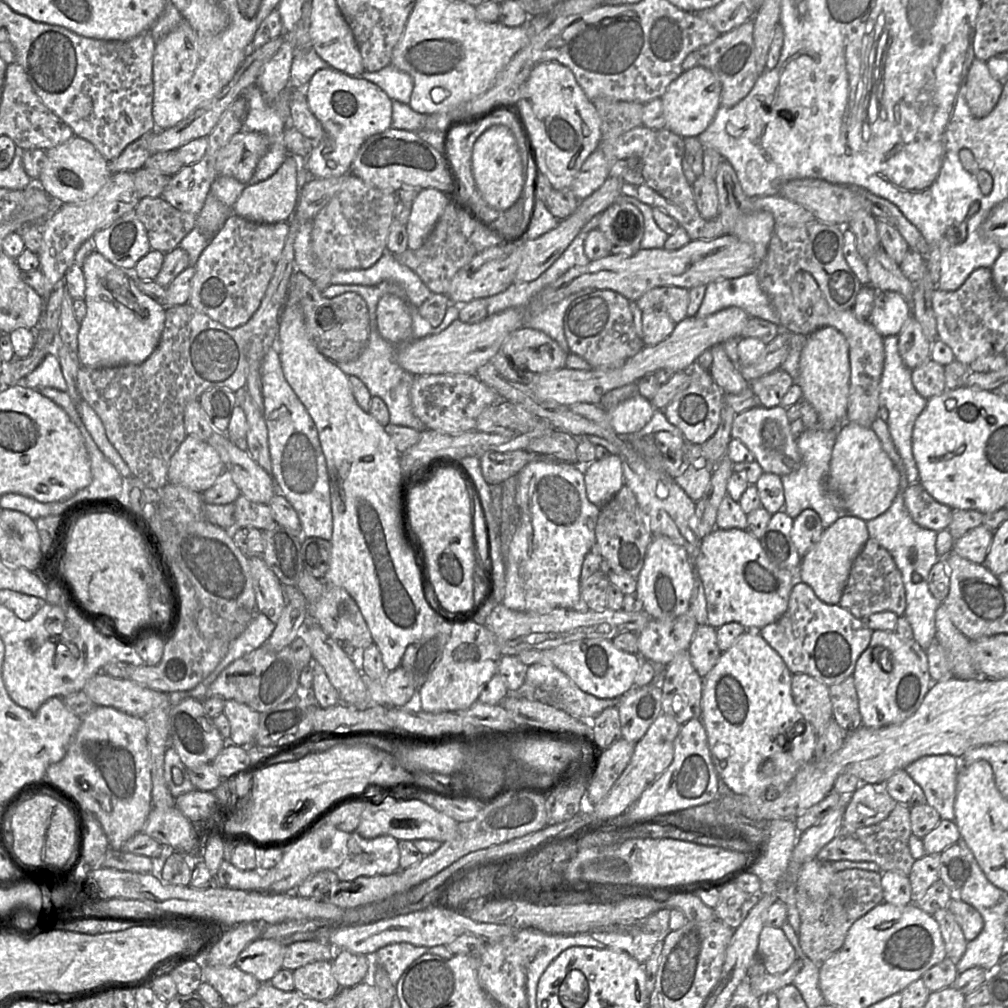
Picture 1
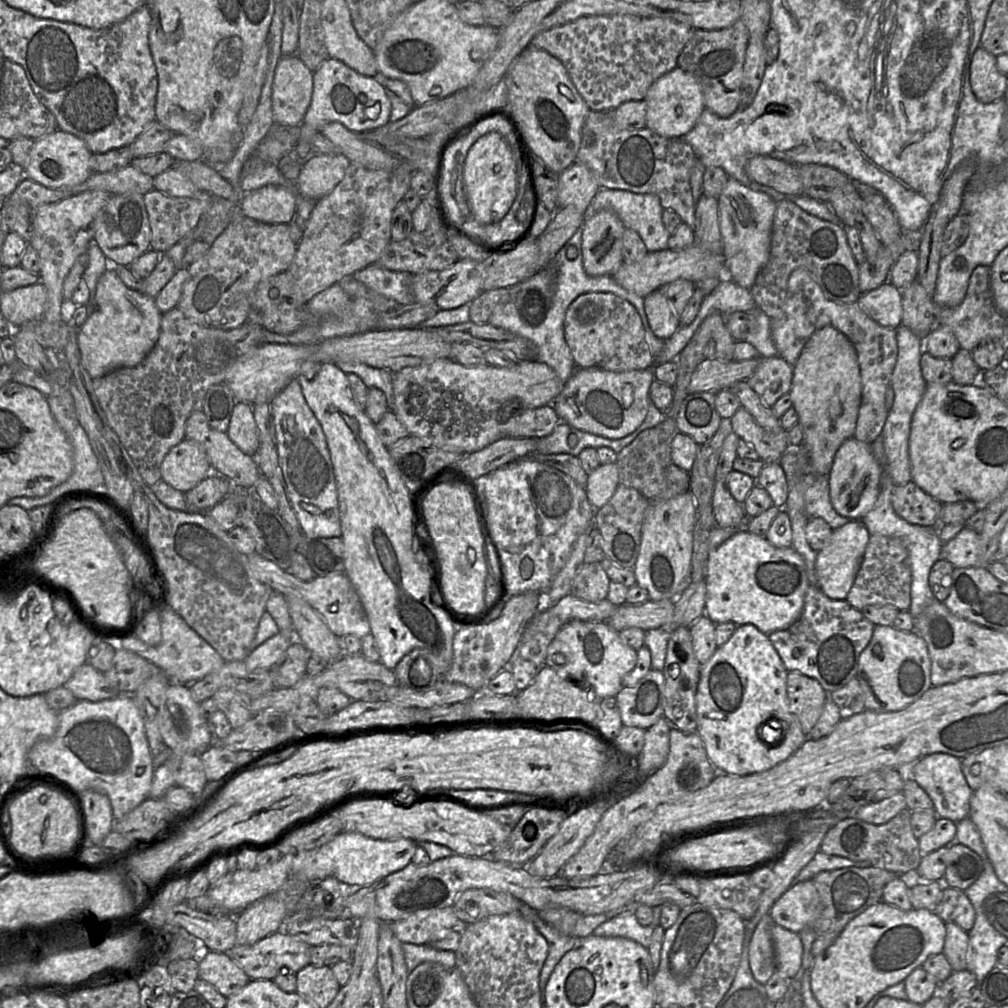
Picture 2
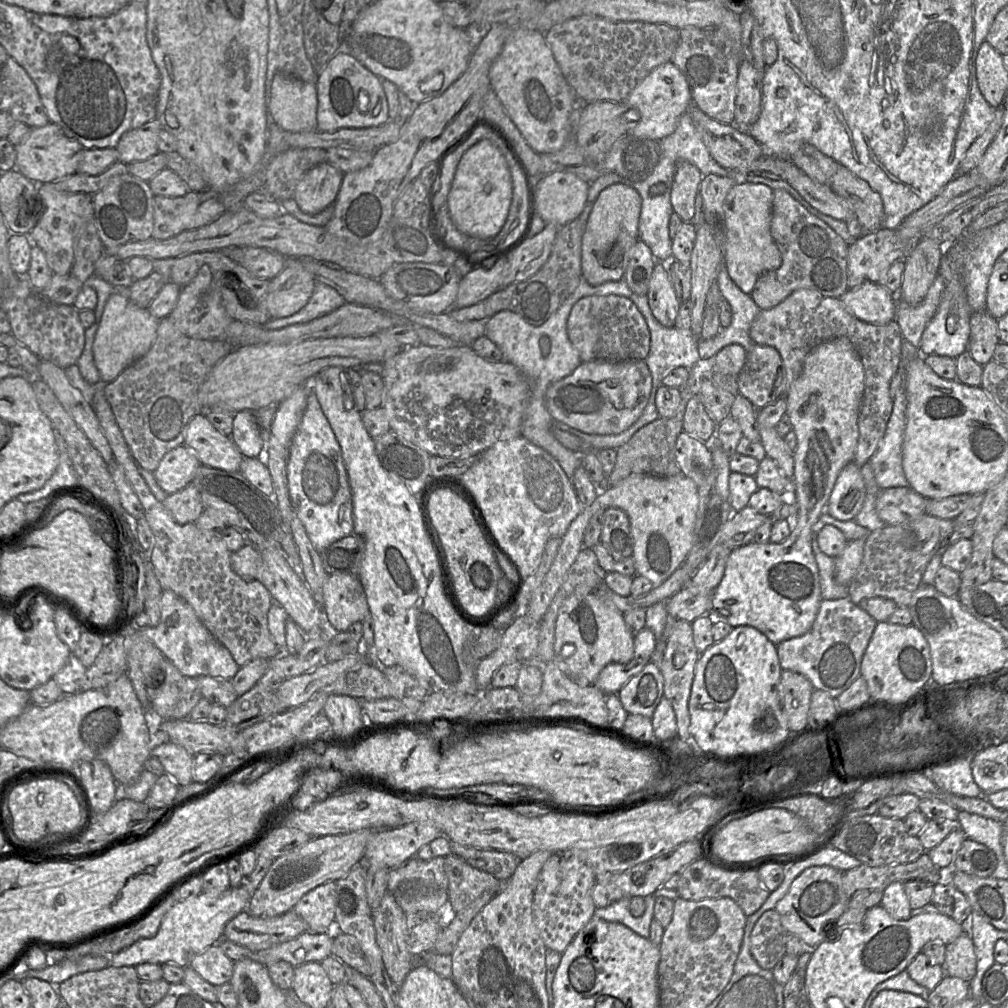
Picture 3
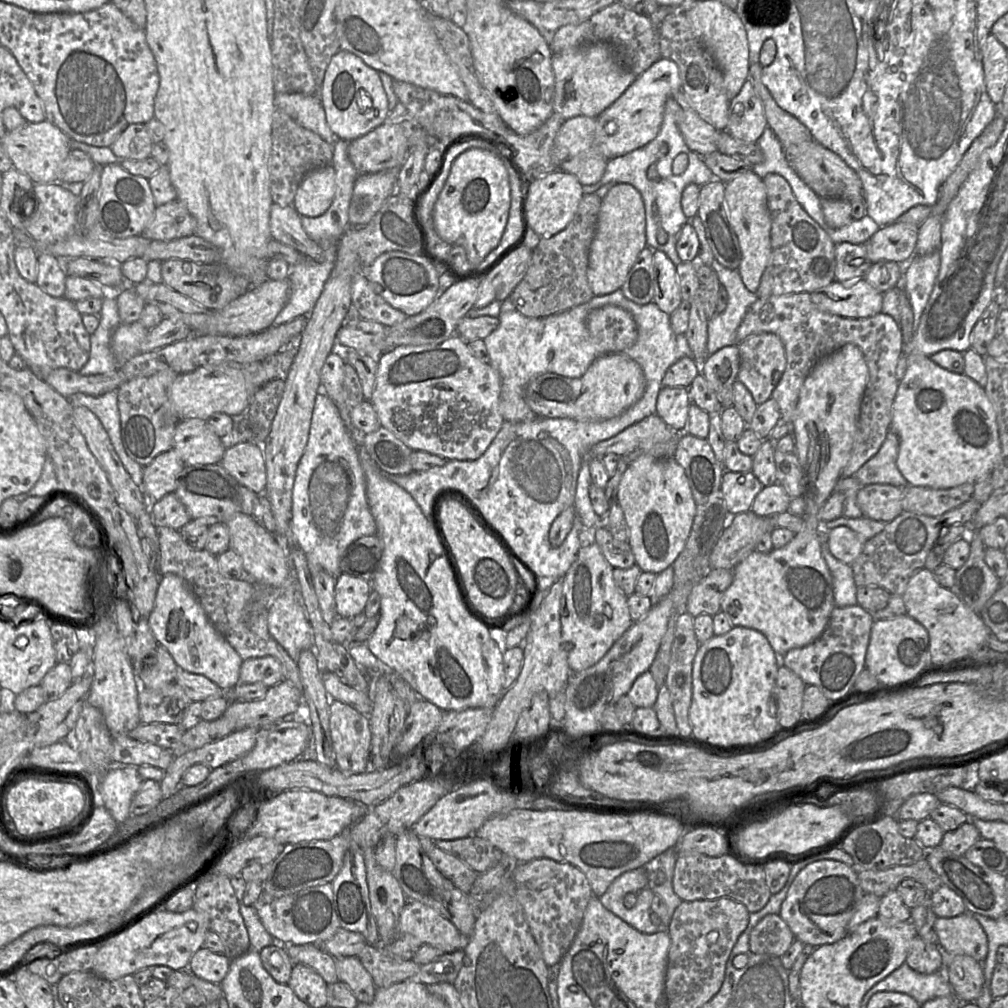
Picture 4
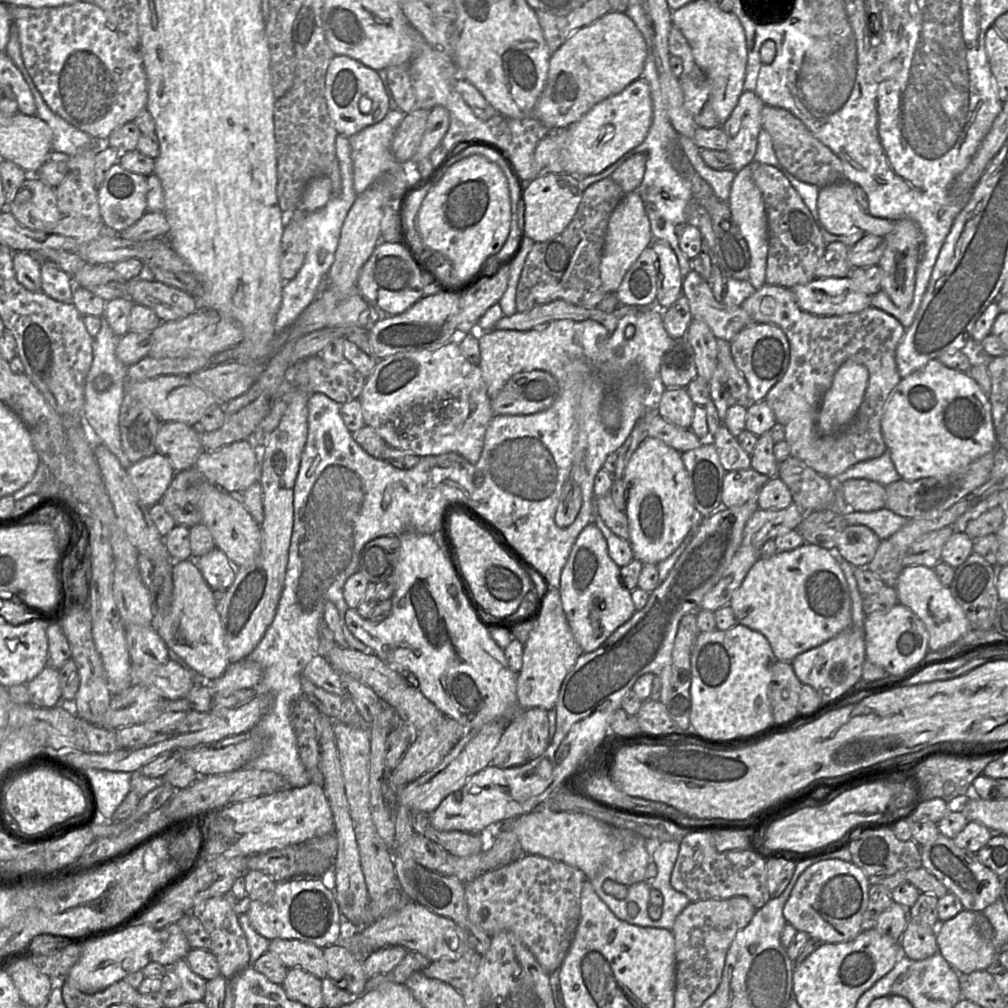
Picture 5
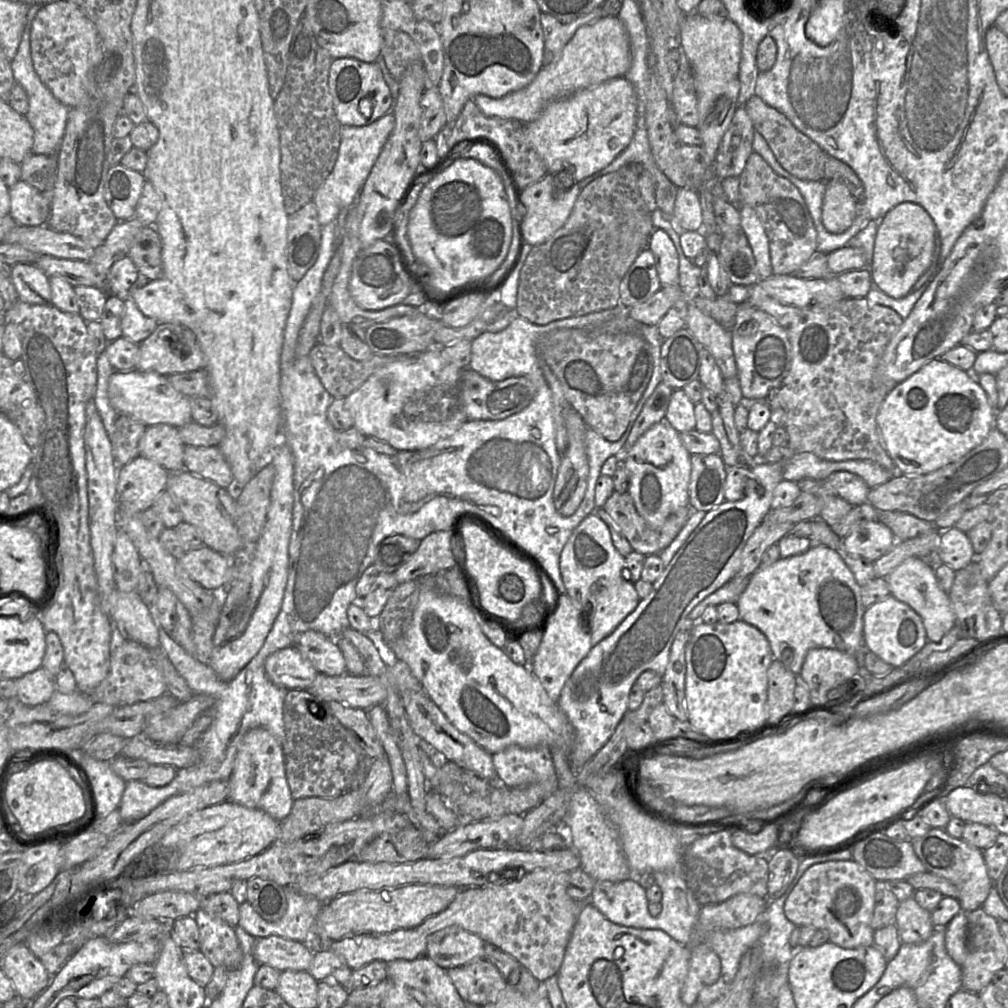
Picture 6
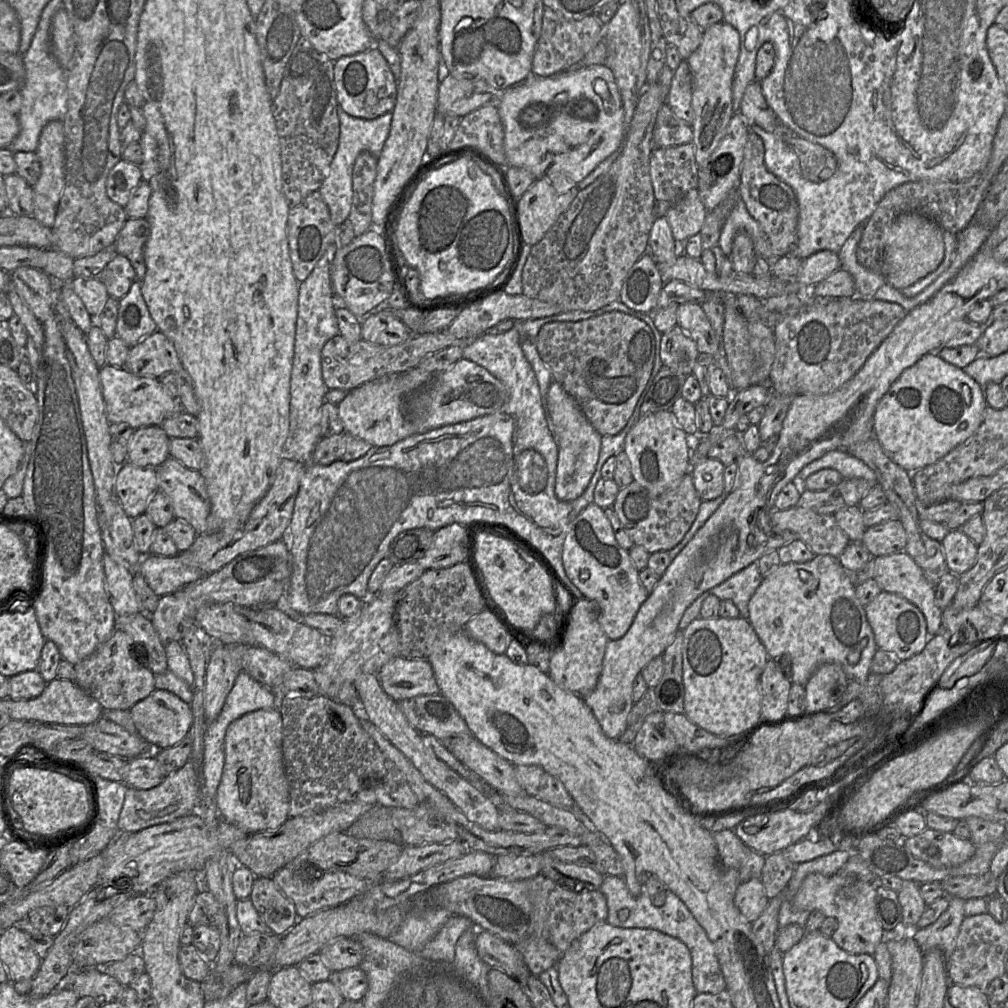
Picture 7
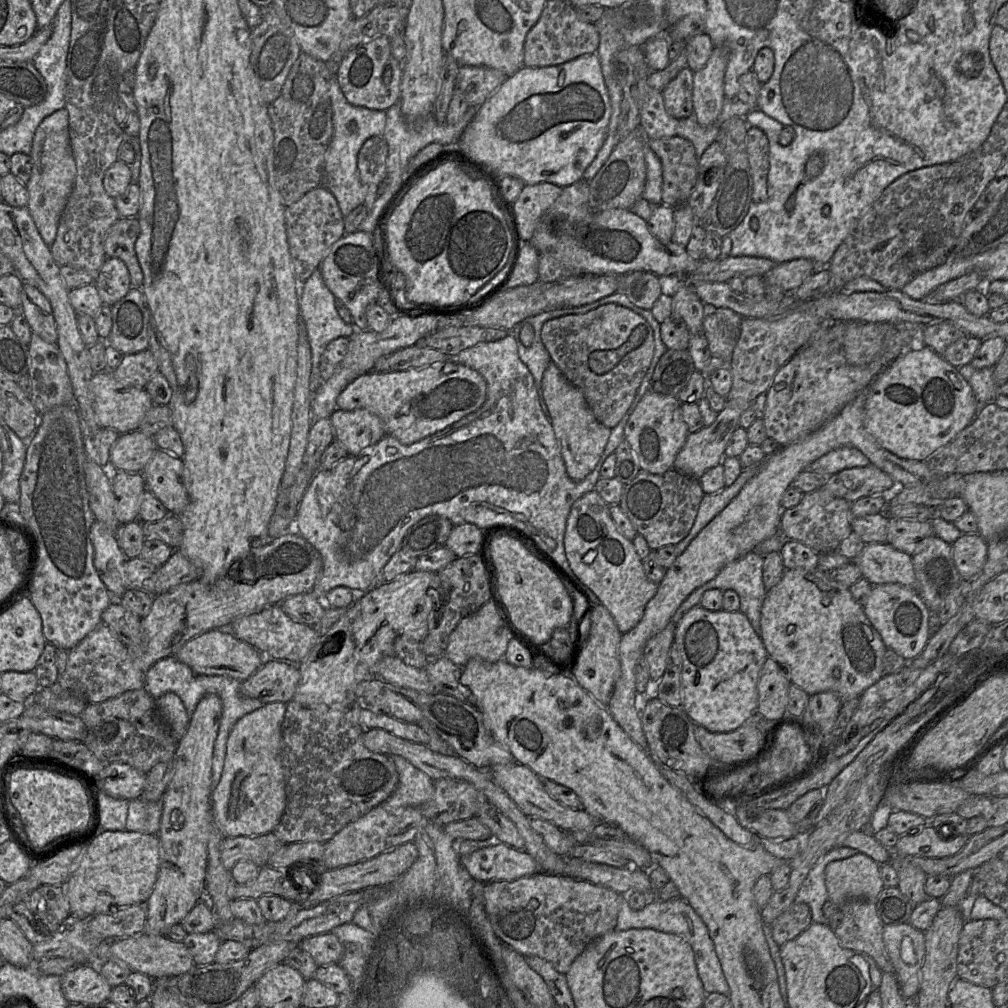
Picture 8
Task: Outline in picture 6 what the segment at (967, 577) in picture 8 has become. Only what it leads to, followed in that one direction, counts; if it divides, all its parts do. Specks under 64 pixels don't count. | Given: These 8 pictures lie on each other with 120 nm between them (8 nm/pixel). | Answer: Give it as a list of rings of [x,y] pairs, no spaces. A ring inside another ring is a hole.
[[[951,527],[941,532],[938,546],[938,562],[958,571],[975,559],[972,544],[966,533]]]

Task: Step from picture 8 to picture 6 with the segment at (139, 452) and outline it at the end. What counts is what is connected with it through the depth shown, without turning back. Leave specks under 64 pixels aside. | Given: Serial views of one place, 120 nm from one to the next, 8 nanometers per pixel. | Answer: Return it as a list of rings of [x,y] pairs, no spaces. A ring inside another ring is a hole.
[[[157,424],[146,428],[138,449],[139,455],[157,462],[172,473],[184,469],[185,446],[179,428],[168,424]]]

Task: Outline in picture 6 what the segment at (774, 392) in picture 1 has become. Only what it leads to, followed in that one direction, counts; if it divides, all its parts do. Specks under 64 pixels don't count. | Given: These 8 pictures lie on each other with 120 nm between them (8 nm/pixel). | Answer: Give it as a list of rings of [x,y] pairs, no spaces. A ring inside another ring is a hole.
[[[741,304],[731,334],[744,399],[765,401],[769,393],[781,385],[791,368],[792,350],[785,330],[768,313]]]

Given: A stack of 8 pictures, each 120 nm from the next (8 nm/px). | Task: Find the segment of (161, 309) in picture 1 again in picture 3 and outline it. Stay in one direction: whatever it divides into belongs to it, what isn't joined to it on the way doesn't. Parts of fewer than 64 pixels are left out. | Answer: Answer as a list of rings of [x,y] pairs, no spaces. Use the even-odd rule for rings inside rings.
[[[118,290],[109,296],[93,342],[93,358],[102,383],[114,381],[123,370],[150,350],[156,339],[158,324],[159,320],[152,316],[147,308],[138,307],[131,302],[125,291]]]

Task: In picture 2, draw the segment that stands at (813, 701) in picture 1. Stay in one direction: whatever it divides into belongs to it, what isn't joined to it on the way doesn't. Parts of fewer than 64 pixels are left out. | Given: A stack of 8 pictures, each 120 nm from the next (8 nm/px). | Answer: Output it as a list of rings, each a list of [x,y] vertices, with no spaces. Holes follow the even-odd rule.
[[[788,671],[786,687],[790,710],[799,719],[802,732],[807,737],[822,713],[828,693],[816,679],[803,675],[799,671]]]

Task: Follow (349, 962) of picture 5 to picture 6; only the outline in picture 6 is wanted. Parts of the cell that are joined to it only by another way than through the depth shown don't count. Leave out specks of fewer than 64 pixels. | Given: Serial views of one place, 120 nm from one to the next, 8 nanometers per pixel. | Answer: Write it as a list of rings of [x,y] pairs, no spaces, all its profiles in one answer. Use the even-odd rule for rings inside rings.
[[[330,948],[315,949],[309,973],[317,980],[334,977],[340,985],[349,990],[352,969]]]

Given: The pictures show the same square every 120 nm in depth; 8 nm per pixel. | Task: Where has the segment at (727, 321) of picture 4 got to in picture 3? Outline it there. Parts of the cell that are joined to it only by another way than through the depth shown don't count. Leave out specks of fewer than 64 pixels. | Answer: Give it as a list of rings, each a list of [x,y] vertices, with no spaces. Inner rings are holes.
[[[724,256],[717,283],[723,297],[732,307],[732,321],[713,338],[707,340],[699,338],[698,351],[703,361],[714,360],[718,352],[730,344],[739,344],[746,350],[750,349],[755,344],[750,337],[750,328],[761,311],[752,296],[744,293],[730,278],[724,266]]]

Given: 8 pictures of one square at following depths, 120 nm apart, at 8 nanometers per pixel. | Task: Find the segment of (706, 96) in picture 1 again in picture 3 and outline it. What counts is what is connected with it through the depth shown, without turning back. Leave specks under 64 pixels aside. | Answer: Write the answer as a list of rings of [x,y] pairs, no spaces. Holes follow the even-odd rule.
[[[670,61],[654,68],[627,96],[625,103],[628,108],[636,109],[640,114],[638,124],[630,130],[631,135],[639,138],[648,138],[661,141],[672,134],[677,126],[678,120],[692,104],[689,86],[680,70]]]

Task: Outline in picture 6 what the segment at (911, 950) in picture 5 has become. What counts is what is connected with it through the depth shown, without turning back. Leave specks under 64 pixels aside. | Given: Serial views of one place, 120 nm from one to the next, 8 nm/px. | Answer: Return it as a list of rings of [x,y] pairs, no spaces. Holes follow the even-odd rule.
[[[913,896],[899,903],[895,925],[901,943],[905,944],[923,943],[935,930],[931,912],[923,909]]]

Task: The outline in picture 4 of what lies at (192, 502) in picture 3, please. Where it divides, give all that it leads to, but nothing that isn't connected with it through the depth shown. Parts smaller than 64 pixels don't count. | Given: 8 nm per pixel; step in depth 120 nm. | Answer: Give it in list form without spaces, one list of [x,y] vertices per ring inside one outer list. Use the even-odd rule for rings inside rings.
[[[175,493],[167,494],[156,502],[150,502],[149,511],[156,527],[165,526],[180,530],[192,520]]]

